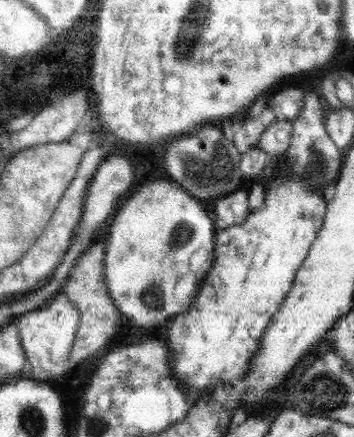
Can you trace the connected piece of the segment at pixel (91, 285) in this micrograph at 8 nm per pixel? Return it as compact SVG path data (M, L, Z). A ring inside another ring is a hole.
M94 244L90 250L85 251L70 271L67 282L62 289L68 299L78 307L80 320L78 330L73 342L70 362L82 362L88 356L93 356L114 335L116 320L121 311L110 297L107 282L104 276L104 244Z

